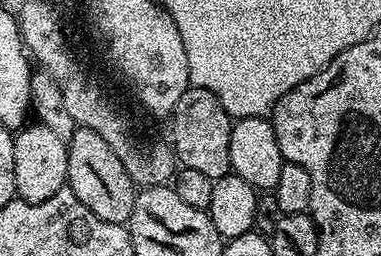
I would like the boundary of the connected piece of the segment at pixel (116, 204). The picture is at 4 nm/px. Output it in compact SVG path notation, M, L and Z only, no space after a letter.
M75 128L70 141L66 142L66 144L66 188L71 189L73 195L77 195L77 199L81 199L81 203L85 203L85 207L89 207L89 211L93 211L93 215L97 215L97 219L105 219L105 223L127 225L133 215L137 186L135 180L129 175L129 171L125 171L125 163L121 163L121 159L117 159L117 153L105 143L105 139L101 139L101 135L97 135L97 131L92 129Z

